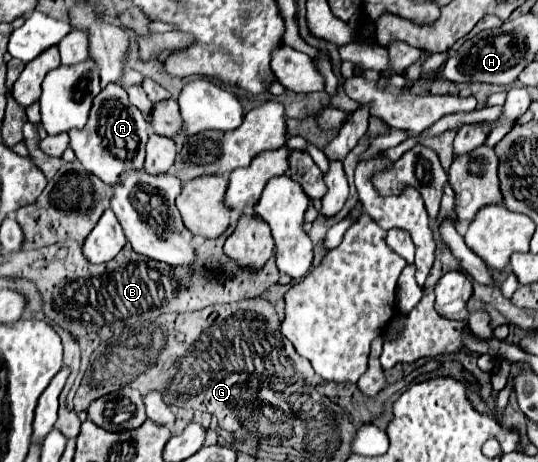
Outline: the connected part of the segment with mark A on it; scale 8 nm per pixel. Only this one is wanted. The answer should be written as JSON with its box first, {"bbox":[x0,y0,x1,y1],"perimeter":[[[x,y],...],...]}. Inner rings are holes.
{"bbox":[71,83,149,185],"perimeter":[[[117,83],[117,85],[107,85],[101,89],[101,93],[95,97],[89,121],[85,129],[71,129],[71,149],[79,157],[81,165],[97,175],[101,181],[107,185],[115,185],[119,181],[119,175],[125,169],[141,169],[145,161],[145,143],[149,137],[149,123],[145,115],[129,103],[127,91]]]}

